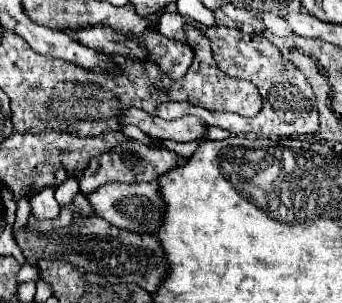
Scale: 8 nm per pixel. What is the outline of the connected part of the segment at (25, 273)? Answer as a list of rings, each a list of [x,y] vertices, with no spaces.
[[[25,264],[21,270],[19,270],[19,274],[17,274],[17,284],[23,284],[23,282],[29,282],[29,280],[39,280],[39,272],[37,272],[37,268],[35,266],[29,266],[29,264]]]

